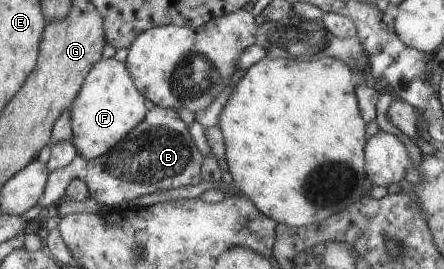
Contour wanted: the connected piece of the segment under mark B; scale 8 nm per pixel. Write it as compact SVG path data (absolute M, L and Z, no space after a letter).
M153 107L144 119L137 123L111 150L96 159L85 159L77 155L63 168L48 174L43 195L36 206L28 208L20 218L25 222L35 219L43 207L56 206L64 196L64 190L73 179L82 180L88 188L89 196L99 205L117 207L122 200L155 192L169 190L187 184L197 184L201 180L201 154L195 148L187 126L173 109Z

